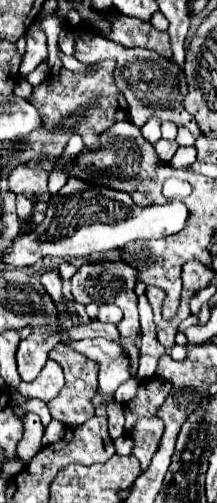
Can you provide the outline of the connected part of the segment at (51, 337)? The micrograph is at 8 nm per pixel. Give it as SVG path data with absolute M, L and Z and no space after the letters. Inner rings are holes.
M33 331L31 337L21 339L17 347L17 371L23 381L33 381L49 359L49 351L61 343L60 333L49 334L45 331Z

